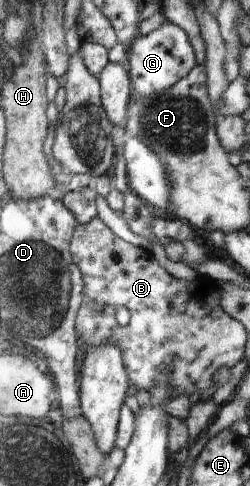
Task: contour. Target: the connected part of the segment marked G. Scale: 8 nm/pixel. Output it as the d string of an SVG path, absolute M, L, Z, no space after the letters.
M169 21L163 22L157 30L153 30L147 36L135 38L127 46L127 51L126 67L131 80L133 96L141 96L141 98L156 97L158 94L167 92L173 88L173 84L185 78L197 65L197 56L187 32Z

